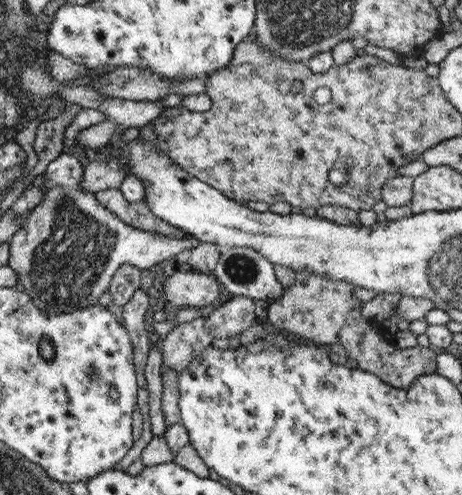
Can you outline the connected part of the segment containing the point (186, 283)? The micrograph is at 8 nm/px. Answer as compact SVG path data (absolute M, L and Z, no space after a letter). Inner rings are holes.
M176 271L162 282L162 290L167 298L166 302L174 306L200 309L208 304L220 304L220 284L217 279L200 271Z

